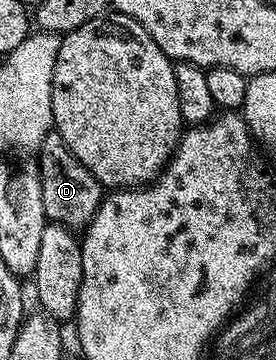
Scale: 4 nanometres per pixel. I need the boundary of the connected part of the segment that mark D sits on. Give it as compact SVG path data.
M55 132L42 140L38 151L38 165L45 219L57 226L66 226L73 232L83 231L100 207L102 187L99 180L68 151L66 140L62 140L62 136Z

